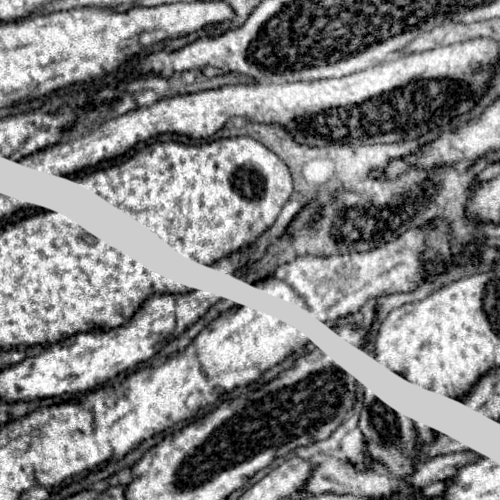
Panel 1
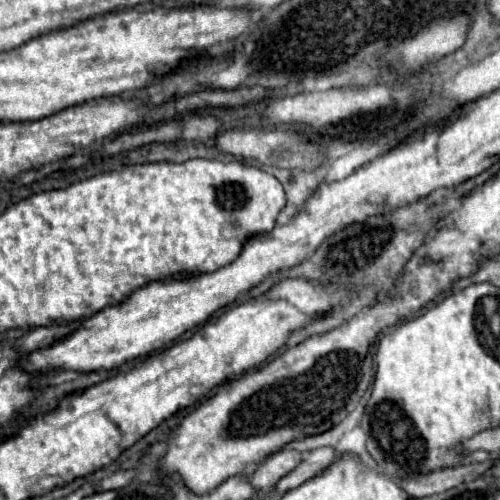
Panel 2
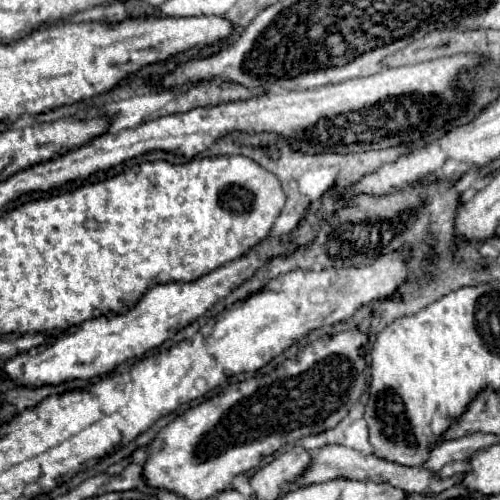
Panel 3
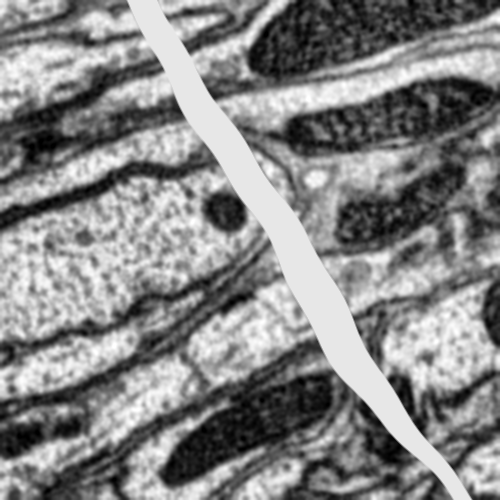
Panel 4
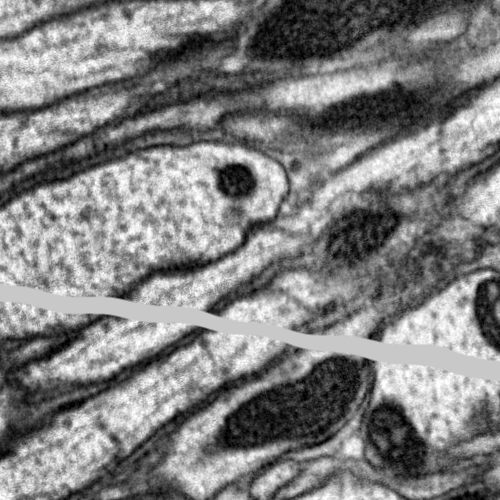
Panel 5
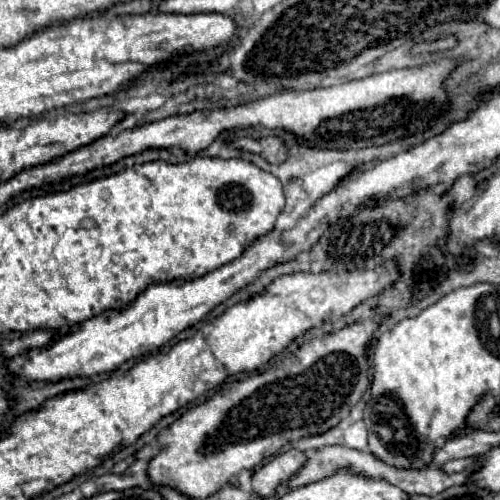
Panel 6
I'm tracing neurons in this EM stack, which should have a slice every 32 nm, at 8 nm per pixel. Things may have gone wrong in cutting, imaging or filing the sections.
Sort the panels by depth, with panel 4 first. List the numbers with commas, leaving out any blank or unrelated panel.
4, 1, 3, 6, 5, 2

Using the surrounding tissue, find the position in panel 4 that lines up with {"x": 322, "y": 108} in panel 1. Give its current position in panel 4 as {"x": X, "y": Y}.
{"x": 328, "y": 110}

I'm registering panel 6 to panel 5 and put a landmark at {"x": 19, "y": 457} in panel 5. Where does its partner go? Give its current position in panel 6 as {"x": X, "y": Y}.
{"x": 23, "y": 439}

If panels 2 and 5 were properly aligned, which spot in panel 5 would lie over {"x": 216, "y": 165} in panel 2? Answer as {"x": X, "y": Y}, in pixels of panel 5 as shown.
{"x": 220, "y": 148}

